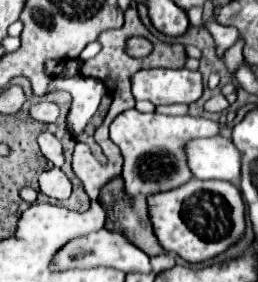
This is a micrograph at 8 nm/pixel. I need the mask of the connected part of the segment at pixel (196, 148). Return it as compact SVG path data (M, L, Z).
M200 138L188 144L188 166L198 180L226 180L238 186L242 154L230 138Z

